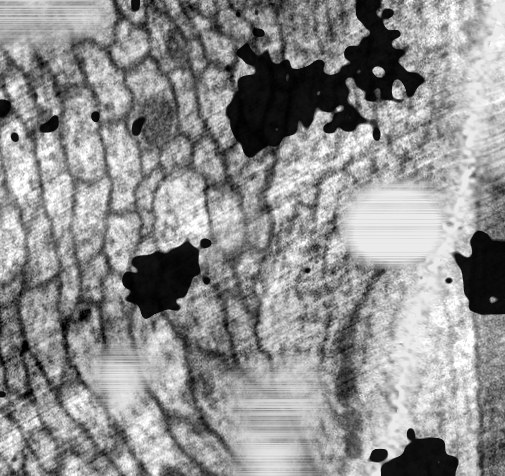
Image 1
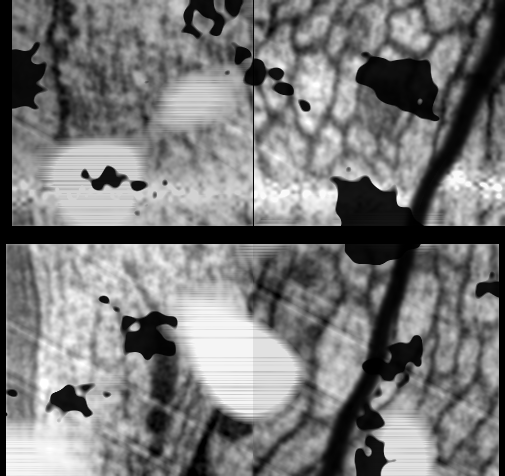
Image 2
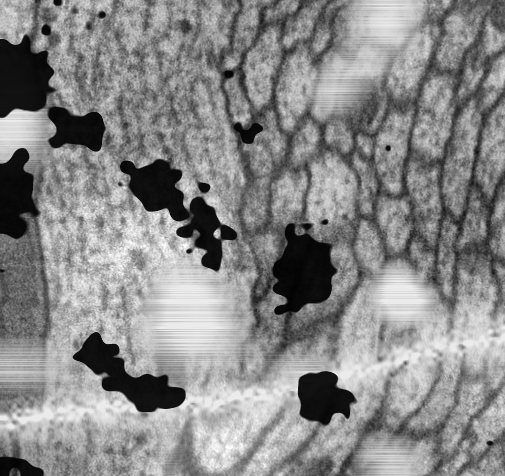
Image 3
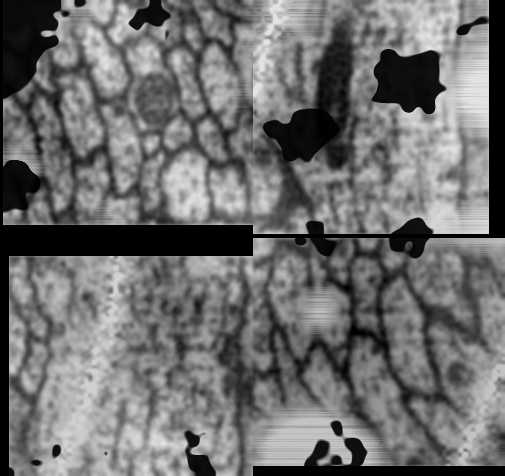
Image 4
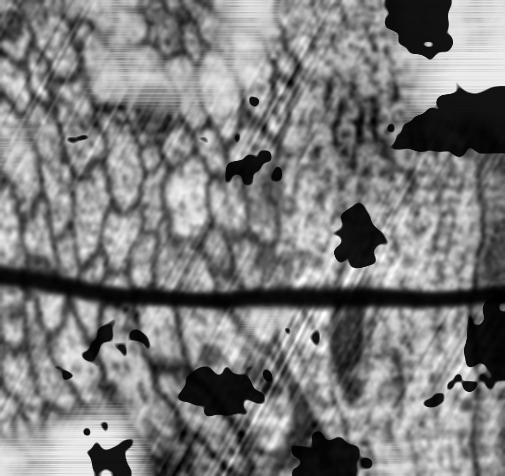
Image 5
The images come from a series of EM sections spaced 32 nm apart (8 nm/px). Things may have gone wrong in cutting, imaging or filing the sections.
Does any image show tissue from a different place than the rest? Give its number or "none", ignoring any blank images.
none

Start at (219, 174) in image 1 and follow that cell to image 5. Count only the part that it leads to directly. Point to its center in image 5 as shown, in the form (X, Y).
(208, 147)

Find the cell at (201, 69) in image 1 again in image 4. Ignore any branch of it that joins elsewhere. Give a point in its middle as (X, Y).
(192, 33)

